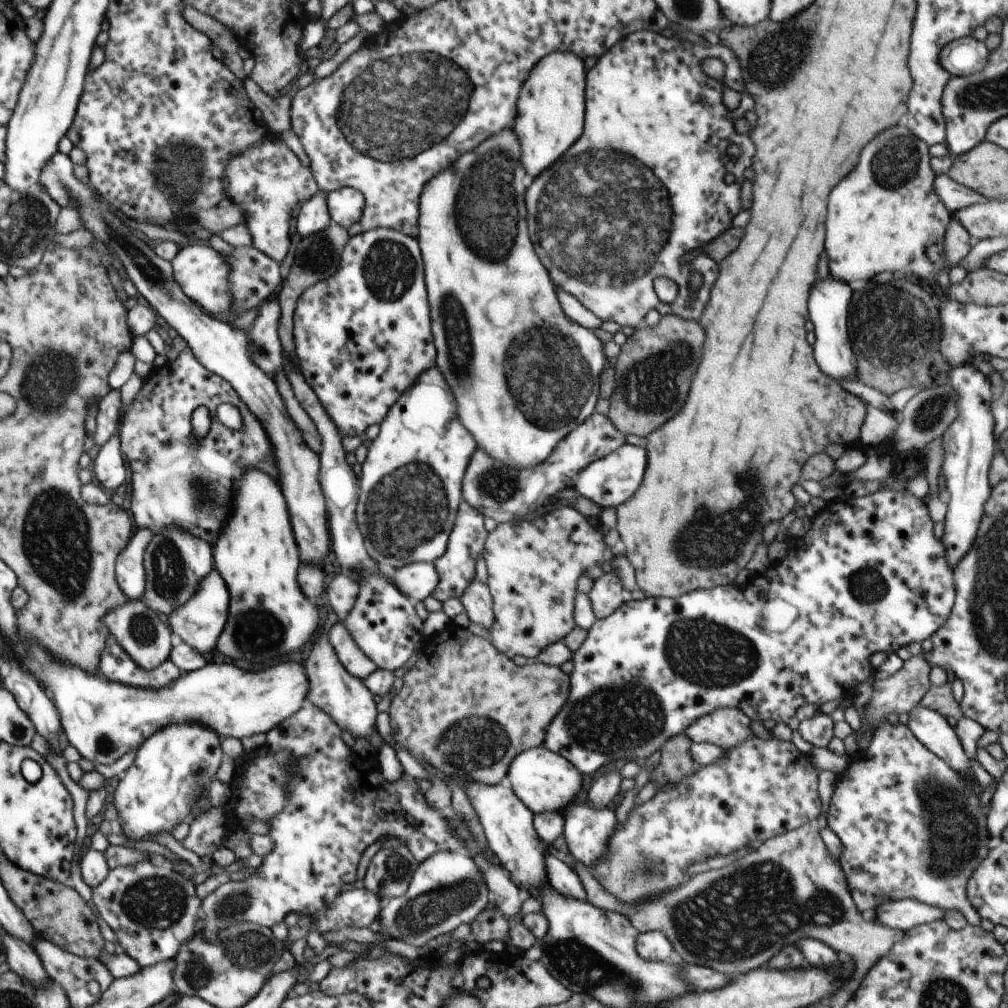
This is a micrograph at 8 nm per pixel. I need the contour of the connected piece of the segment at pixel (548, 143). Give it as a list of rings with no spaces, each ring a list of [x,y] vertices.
[[[552,52],[540,59],[524,81],[517,100],[515,133],[520,138],[522,166],[538,176],[582,136],[585,118],[584,62],[573,52]]]

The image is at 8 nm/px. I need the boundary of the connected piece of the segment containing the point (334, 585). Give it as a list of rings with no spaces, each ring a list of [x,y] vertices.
[[[338,573],[328,579],[326,585],[326,594],[328,602],[338,615],[340,621],[343,621],[347,614],[350,614],[355,605],[359,593],[359,586],[350,578],[350,576]]]

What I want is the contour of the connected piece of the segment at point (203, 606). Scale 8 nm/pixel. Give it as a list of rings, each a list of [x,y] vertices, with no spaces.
[[[213,568],[208,576],[200,581],[197,586],[198,590],[165,618],[166,623],[171,627],[173,636],[200,651],[200,654],[210,654],[210,652],[216,654],[218,639],[228,622],[230,592],[220,574],[221,572]]]

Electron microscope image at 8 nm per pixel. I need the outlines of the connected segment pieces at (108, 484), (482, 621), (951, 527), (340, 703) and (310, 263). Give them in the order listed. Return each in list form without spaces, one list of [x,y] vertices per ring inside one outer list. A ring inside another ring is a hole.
[[[118,432],[114,433],[93,452],[94,474],[106,490],[116,490],[126,476],[126,466],[122,462],[120,435]]]
[[[472,581],[460,598],[472,628],[483,635],[490,632],[495,621],[493,598],[487,584]]]
[[[972,363],[958,365],[950,371],[949,382],[958,393],[958,416],[943,434],[945,452],[942,474],[950,492],[950,502],[944,520],[944,534],[941,543],[945,548],[947,565],[953,570],[968,554],[975,543],[979,524],[983,517],[984,505],[991,493],[988,483],[990,462],[994,456],[994,417],[990,410],[991,383]]]
[[[328,635],[314,639],[312,654],[306,660],[306,672],[309,680],[307,704],[312,704],[328,713],[339,724],[341,730],[349,730],[353,739],[365,738],[376,729],[377,702],[374,695],[366,688],[361,678],[352,676],[340,662]]]
[[[332,221],[328,228],[321,231],[302,236],[295,248],[294,262],[291,265],[288,276],[283,280],[277,291],[278,302],[281,308],[279,318],[279,337],[282,343],[284,360],[290,359],[298,369],[297,356],[295,355],[295,344],[293,337],[293,314],[300,295],[317,282],[328,280],[335,272],[338,272],[341,256],[350,234],[344,227]]]

